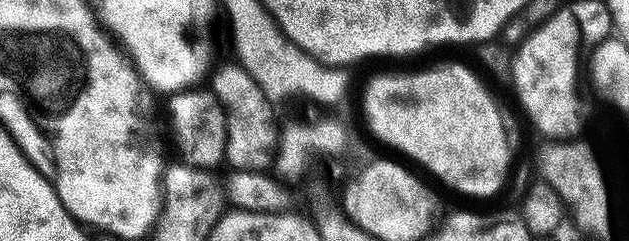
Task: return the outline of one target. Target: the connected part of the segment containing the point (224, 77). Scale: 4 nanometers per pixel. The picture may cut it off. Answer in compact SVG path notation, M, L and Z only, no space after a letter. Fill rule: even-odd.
M232 63L217 69L210 74L209 89L215 93L227 117L226 164L231 164L230 168L235 171L247 169L257 173L270 170L280 133L280 126L275 125L276 106L240 64Z

